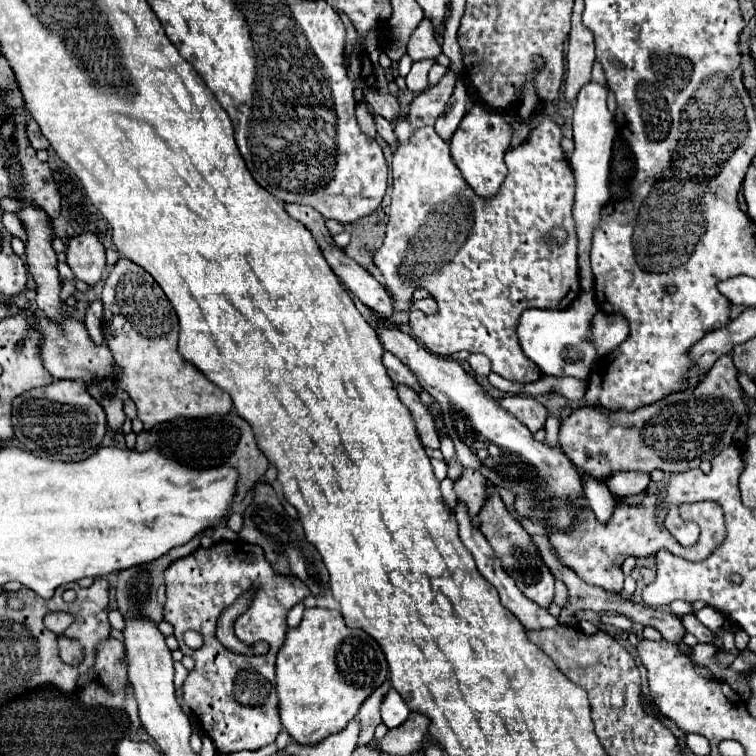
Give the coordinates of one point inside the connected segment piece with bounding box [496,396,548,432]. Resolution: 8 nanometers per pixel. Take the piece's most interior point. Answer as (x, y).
(527, 410)

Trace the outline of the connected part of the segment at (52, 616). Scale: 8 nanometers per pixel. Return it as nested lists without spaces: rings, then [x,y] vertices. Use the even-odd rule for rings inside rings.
[[[52,612],[48,613],[44,618],[44,625],[47,629],[59,635],[68,628],[75,618],[67,612]]]

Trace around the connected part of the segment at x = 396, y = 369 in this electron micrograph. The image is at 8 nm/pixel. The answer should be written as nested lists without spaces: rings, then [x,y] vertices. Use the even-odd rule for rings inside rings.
[[[384,352],[384,356],[382,356],[382,362],[384,362],[384,366],[386,366],[386,370],[388,370],[388,376],[394,380],[394,382],[402,382],[402,384],[408,384],[412,390],[416,390],[416,392],[420,392],[420,384],[418,384],[418,380],[416,380],[416,376],[394,356],[394,354],[390,354],[390,352]]]

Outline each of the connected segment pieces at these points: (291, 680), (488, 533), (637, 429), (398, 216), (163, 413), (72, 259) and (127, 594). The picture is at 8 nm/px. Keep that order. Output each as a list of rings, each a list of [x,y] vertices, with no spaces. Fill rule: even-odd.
[[[306,608],[300,626],[288,628],[286,640],[276,656],[276,690],[280,698],[280,718],[284,730],[300,742],[314,744],[332,732],[340,732],[354,718],[362,702],[386,680],[388,664],[378,642],[360,628],[348,628],[338,610]]]
[[[488,484],[486,492],[488,492],[488,498],[486,498],[486,502],[484,502],[484,506],[482,506],[480,514],[478,514],[478,518],[480,518],[480,532],[486,536],[488,544],[494,550],[494,554],[502,560],[504,570],[514,578],[514,582],[520,588],[520,592],[526,598],[534,600],[536,604],[548,608],[548,604],[554,598],[554,576],[552,576],[552,572],[548,570],[548,566],[544,564],[542,556],[538,554],[538,548],[532,542],[532,536],[520,526],[518,520],[514,520],[510,516],[510,512],[508,512],[506,504],[502,502],[496,486]]]
[[[726,354],[716,360],[698,386],[670,394],[650,406],[638,408],[636,412],[600,412],[592,406],[578,408],[566,420],[562,420],[558,444],[580,472],[600,482],[614,476],[614,472],[624,470],[652,472],[658,468],[664,472],[686,472],[688,468],[698,468],[702,460],[712,460],[718,452],[726,450],[734,442],[734,432],[740,428],[744,416],[748,416],[744,390],[738,382],[738,372],[732,364],[732,358]]]
[[[544,116],[542,122],[530,130],[528,134],[528,140],[522,142],[520,146],[516,148],[510,148],[506,152],[506,166],[508,166],[508,174],[506,174],[506,180],[504,184],[500,186],[498,194],[492,196],[492,198],[482,198],[478,196],[468,184],[466,180],[462,178],[458,166],[454,164],[452,160],[452,154],[450,154],[450,146],[448,142],[444,142],[436,130],[432,126],[426,126],[426,128],[420,128],[420,130],[414,130],[410,128],[410,124],[406,122],[406,118],[400,118],[396,120],[396,126],[394,126],[394,134],[396,134],[396,140],[398,140],[398,146],[392,154],[392,178],[394,178],[394,188],[392,188],[392,204],[390,204],[390,222],[388,222],[388,228],[386,228],[386,238],[384,238],[384,244],[380,246],[380,250],[374,254],[374,264],[380,268],[382,276],[384,276],[384,284],[386,288],[390,290],[392,294],[392,300],[394,300],[394,308],[396,310],[408,310],[410,308],[410,300],[412,300],[412,288],[426,288],[432,298],[436,300],[438,304],[438,312],[436,314],[430,314],[426,316],[421,311],[411,311],[409,314],[409,322],[412,331],[416,338],[424,343],[424,346],[432,352],[432,354],[438,354],[438,356],[452,356],[456,352],[478,352],[478,354],[484,354],[490,358],[492,362],[492,372],[500,374],[502,378],[506,380],[512,380],[512,382],[520,382],[520,384],[526,384],[526,382],[536,382],[540,378],[540,368],[528,360],[520,346],[518,346],[518,338],[514,334],[514,326],[518,322],[518,316],[526,310],[526,308],[554,308],[554,310],[562,310],[562,308],[568,308],[576,296],[580,294],[580,284],[578,284],[578,264],[576,264],[576,236],[574,236],[574,222],[572,222],[572,204],[574,204],[574,176],[572,176],[572,170],[568,166],[568,160],[564,156],[564,150],[560,146],[562,142],[562,130],[560,126]],[[556,228],[562,228],[566,230],[568,238],[564,244],[558,244],[558,242],[552,242],[550,236],[552,236],[552,230]]]
[[[120,258],[106,278],[102,302],[104,336],[116,366],[122,368],[118,386],[134,400],[146,430],[178,416],[206,418],[232,410],[232,398],[178,354],[178,316],[162,288],[144,268]]]
[[[84,232],[74,236],[66,248],[68,266],[76,280],[84,280],[90,286],[98,284],[106,272],[106,250],[96,232]]]
[[[206,528],[206,532],[194,536],[194,540],[186,542],[184,546],[178,546],[178,548],[172,548],[170,552],[166,552],[166,556],[160,556],[158,560],[152,560],[148,564],[138,564],[134,568],[128,568],[128,570],[122,570],[120,572],[120,578],[118,578],[118,584],[116,584],[116,602],[118,602],[118,608],[122,614],[126,612],[132,612],[132,614],[140,614],[140,616],[148,616],[150,620],[154,622],[160,622],[162,620],[162,608],[164,608],[164,590],[166,590],[166,584],[164,584],[164,572],[166,568],[182,558],[182,556],[188,556],[190,552],[194,552],[198,546],[200,546],[200,538],[204,534],[210,534],[212,528]]]

